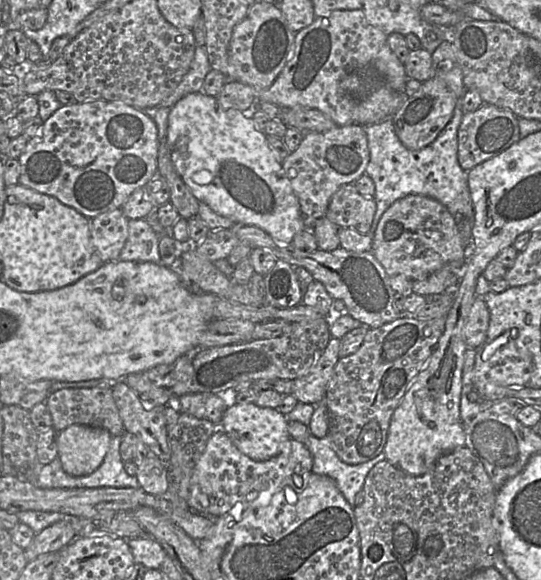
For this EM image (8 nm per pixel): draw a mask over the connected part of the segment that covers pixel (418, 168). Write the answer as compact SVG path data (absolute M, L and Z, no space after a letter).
M456 103L454 114L444 130L438 135L434 142L421 150L409 150L399 140L395 133L392 119L378 124L363 126L368 140L370 153L369 163L365 169L375 186L376 211L373 221L379 221L383 213L398 199L410 194L431 197L442 203L453 217L461 213L464 218L473 220L474 225L474 204L472 202L467 183L467 171L463 170L458 162L458 129L463 118L463 105Z

